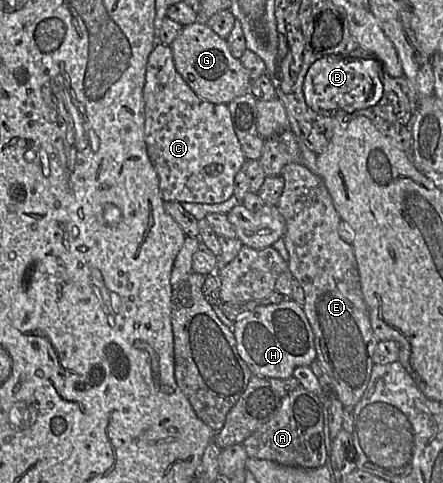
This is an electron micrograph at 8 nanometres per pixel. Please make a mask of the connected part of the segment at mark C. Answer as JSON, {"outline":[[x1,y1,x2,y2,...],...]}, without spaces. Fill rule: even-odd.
{"outline":[[158,44,147,61,144,101,144,138,148,156,159,176,163,200,179,203,217,204,234,195,235,176,246,162,246,157,234,130,226,104,211,104,200,98,184,81,175,67,172,49]]}

